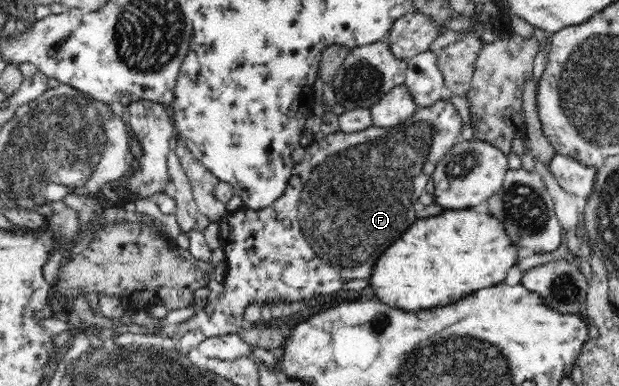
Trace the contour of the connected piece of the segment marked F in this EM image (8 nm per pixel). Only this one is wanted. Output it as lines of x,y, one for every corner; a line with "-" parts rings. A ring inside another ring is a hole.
446,93
446,96
439,101
435,101
433,105
425,107
418,107
417,111
399,125
393,127
377,127
371,126
367,129
356,131
355,133
345,133
339,131
326,135
321,141
316,141
305,148
305,152
301,161
293,164
291,169
290,184
288,189
285,189
283,195
276,199
270,206
264,207
259,211
253,209
242,208
232,213
227,213
220,221
220,243
225,250
226,257
226,278
224,284
221,285
222,294
219,297
212,296
209,303
203,308
199,309
197,313
189,320
181,323
181,327
172,334
172,337
166,335
167,345
174,348
176,351
187,353
187,349
191,345
199,345
208,337
215,337
218,335
227,335
235,333
239,327
243,325
243,309
251,303
291,303
294,305
295,301
308,300
311,297
318,295
325,295
328,293
335,293
341,289
347,281
352,279
368,279
371,275
377,257
397,239
401,237
401,233
405,233
409,225
413,225
418,219
415,218
415,202
425,192
427,181
432,177
432,173
436,165
441,161
442,157
455,145
455,141
461,138
463,131
463,120
459,116
459,112
455,108
455,104
451,101
452,94

